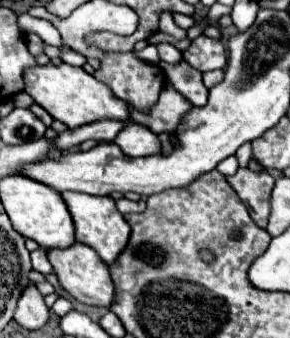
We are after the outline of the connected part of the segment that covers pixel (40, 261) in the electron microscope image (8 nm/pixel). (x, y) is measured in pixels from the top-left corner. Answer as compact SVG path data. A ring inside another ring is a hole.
M37 249L37 251L31 253L31 265L33 265L35 271L39 271L39 273L43 273L43 275L53 273L53 267L51 267L51 263L47 261L47 253L45 253L43 249Z

